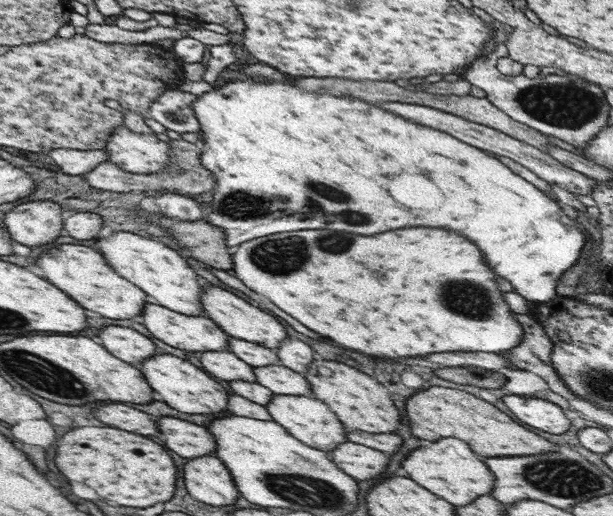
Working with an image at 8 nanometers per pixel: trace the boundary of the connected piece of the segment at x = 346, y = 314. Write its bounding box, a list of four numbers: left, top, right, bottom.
[232,228,524,358]

